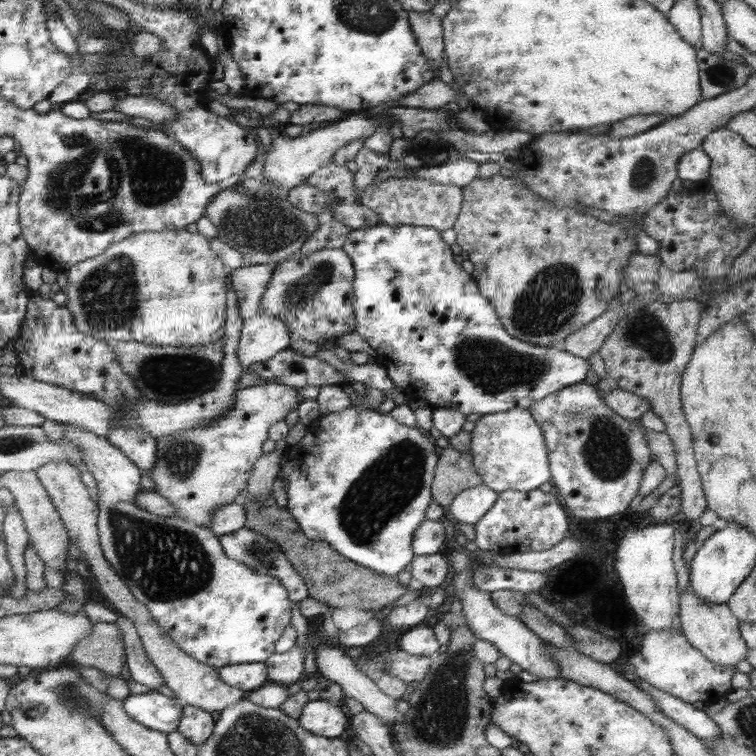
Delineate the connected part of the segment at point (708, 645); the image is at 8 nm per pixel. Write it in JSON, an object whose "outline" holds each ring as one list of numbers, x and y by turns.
{"outline":[[688,588,682,592,679,618,683,622,681,632,688,642,715,663,734,667,738,661,745,659,750,650,745,639,741,637,740,620,727,604,702,602,693,590]]}

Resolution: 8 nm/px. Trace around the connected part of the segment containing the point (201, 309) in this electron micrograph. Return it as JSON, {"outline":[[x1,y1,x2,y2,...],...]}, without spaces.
{"outline":[[186,229,166,230,164,232,141,232,130,235,110,245,105,252,97,257,79,262,76,267,72,267,67,272,68,285,63,290,68,295,68,302,64,306,68,307,75,316,77,327,84,333,90,334,94,338,105,340,109,343,116,341,135,340,142,344,154,346,198,346,220,341,225,336,225,324,227,321,227,301,229,300,228,282,226,282,226,272,222,259,210,248,209,238,206,235,190,233]]}

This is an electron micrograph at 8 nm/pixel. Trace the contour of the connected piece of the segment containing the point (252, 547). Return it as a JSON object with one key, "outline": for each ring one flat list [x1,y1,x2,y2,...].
{"outline":[[244,527,231,534,224,534,224,536,220,537,220,540,227,556,237,559,238,562,245,563,250,570,256,570,258,574,268,574,277,578,285,585,286,590,289,590,289,598,293,599,295,603,299,603,310,596,308,587,302,577,296,572,288,557,280,552,280,549,272,540,264,538,262,534,258,534,255,530,248,530,248,528]]}

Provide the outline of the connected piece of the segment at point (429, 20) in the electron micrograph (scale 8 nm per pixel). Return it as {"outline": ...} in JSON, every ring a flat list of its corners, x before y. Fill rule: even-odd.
{"outline":[[408,10,408,14,413,34,417,37,426,59,434,64,434,69,440,69,442,55,445,52,442,19,431,12,420,13,416,10]]}

